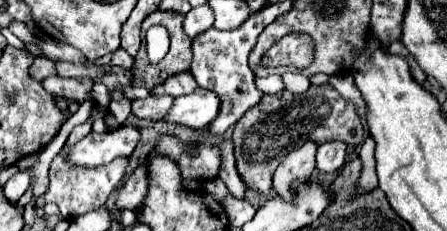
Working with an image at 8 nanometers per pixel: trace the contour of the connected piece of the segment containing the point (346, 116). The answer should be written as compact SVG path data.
M331 84L311 86L305 94L291 94L289 90L267 94L257 106L253 106L233 130L237 172L249 190L267 194L271 190L271 178L285 154L303 146L307 140L323 144L329 140L341 140L351 146L363 142L363 124L355 112L355 106L339 96Z

